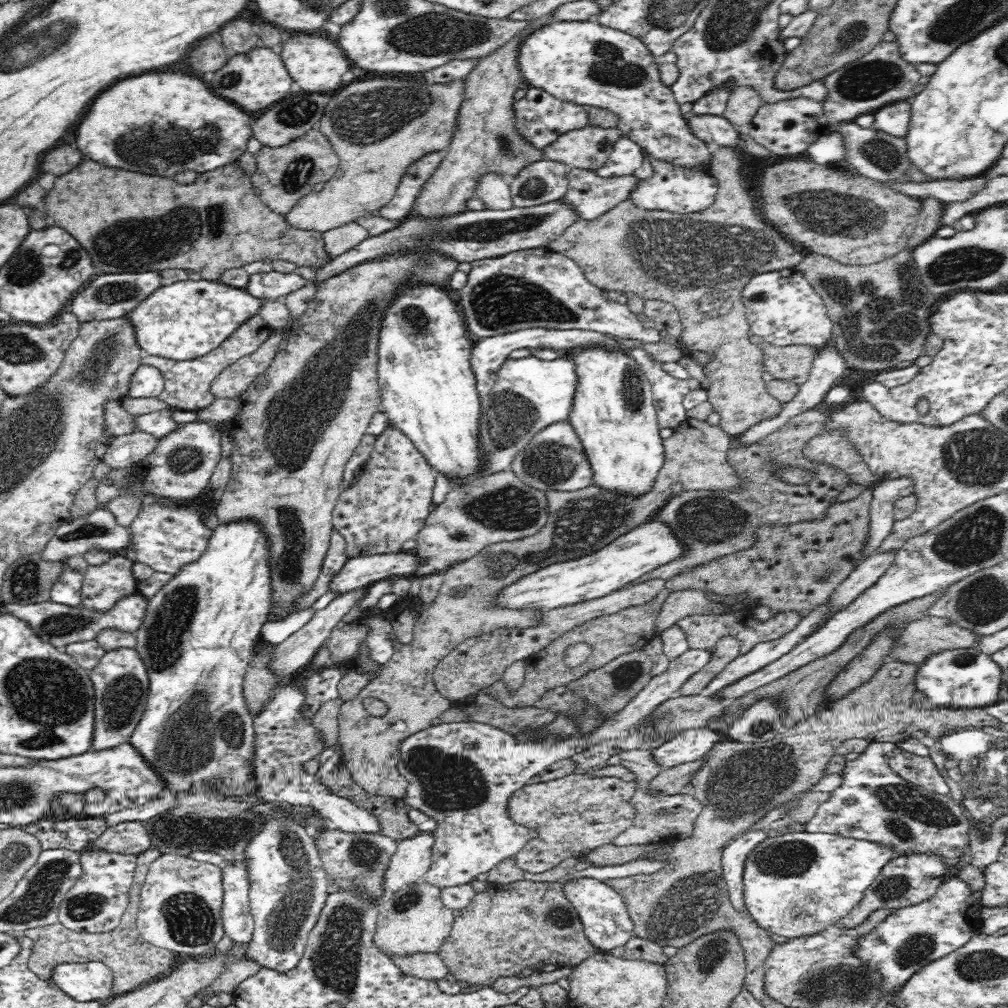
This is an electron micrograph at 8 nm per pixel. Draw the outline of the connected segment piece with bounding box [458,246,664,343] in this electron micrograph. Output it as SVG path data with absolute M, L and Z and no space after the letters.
M548 246L475 260L471 265L472 268L467 274L467 283L459 290L461 295L458 305L465 318L468 335L474 340L524 329L580 329L612 337L641 340L645 343L663 340L664 334L657 328L640 322L639 315L634 314L627 304L608 300L603 295L603 289L592 284L575 261L554 252Z

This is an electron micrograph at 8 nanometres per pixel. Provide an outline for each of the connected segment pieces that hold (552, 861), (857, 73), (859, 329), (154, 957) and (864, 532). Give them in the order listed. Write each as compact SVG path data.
M574 772L556 780L528 784L511 794L508 800L508 815L512 820L528 828L536 829L538 836L532 838L520 852L512 856L514 863L521 870L533 874L547 872L549 869L558 867L570 856L586 856L591 850L602 845L612 843L621 832L630 828L636 809L632 805L632 797L637 792L635 782L626 782L616 777L594 777L584 772Z
M881 42L869 54L837 68L823 78L828 96L822 100L826 119L830 124L855 120L861 114L874 112L896 101L906 101L914 96L914 88L920 80L916 64L901 58L899 45Z
M931 196L921 200L918 222L907 245L879 264L842 264L826 255L806 251L805 257L795 266L822 297L827 315L833 322L832 342L849 369L880 372L894 368L903 360L914 362L923 357L924 344L931 333L929 316L948 296L960 292L956 290L938 296L930 292L912 260L912 250L934 237L942 226L939 218L943 203Z
M138 864L131 886L130 902L115 930L102 933L80 933L69 930L58 922L24 931L22 934L30 938L35 945L27 962L32 972L46 981L52 976L52 970L58 964L102 962L112 969L115 976L113 982L114 994L123 995L143 985L150 984L173 970L172 968L178 964L178 954L154 947L144 941L144 938L137 932L135 922L140 908L140 900L137 895L144 886L149 869L150 866L146 867L144 864Z
M864 489L856 498L841 503L834 502L824 518L803 521L794 525L767 525L757 529L757 542L743 551L712 559L703 565L694 567L684 573L678 573L665 581L665 588L674 590L700 590L713 592L718 596L738 597L745 594L755 606L767 607L769 615L780 614L791 610L805 617L820 604L829 602L834 589L847 579L847 576L862 562L862 550L870 533L869 508L872 500L872 489Z

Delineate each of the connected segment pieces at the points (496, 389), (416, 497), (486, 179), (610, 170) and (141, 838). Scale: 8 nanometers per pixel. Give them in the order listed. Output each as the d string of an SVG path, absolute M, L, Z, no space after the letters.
M534 355L524 358L507 358L497 372L496 382L490 395L481 398L481 424L479 427L480 448L485 454L484 474L510 470L514 458L537 433L552 424L569 421L576 393L576 363L569 357L542 360Z
M390 427L384 433L380 434L377 437L376 444L374 444L374 451L370 454L367 462L364 463L364 468L367 468L367 472L362 474L362 478L358 478L358 482L356 482L356 484L351 484L348 488L341 491L332 514L333 529L335 529L346 540L346 555L348 555L348 559L359 556L404 551L402 550L402 544L416 538L420 533L420 530L424 529L424 526L429 520L428 516L430 516L432 507L434 506L433 492L438 471L434 471L434 469L430 467L430 464L428 464L428 461L424 459L424 456L422 456L418 451L418 448L415 447L415 444L410 442L408 437L406 437L402 432Z
M484 174L476 184L474 198L482 200L488 210L508 210L513 207L509 183L509 179L501 174Z
M620 137L604 166L597 168L596 171L602 178L628 176L634 174L634 171L642 166L642 162L642 147L629 138Z
M140 820L124 822L108 827L88 848L103 850L104 852L118 852L120 854L140 854L150 846L150 835L139 824Z

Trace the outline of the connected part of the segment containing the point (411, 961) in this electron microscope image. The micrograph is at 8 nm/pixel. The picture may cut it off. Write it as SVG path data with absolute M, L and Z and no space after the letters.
M418 952L411 955L392 955L393 963L405 974L420 979L446 979L448 968L438 953Z

